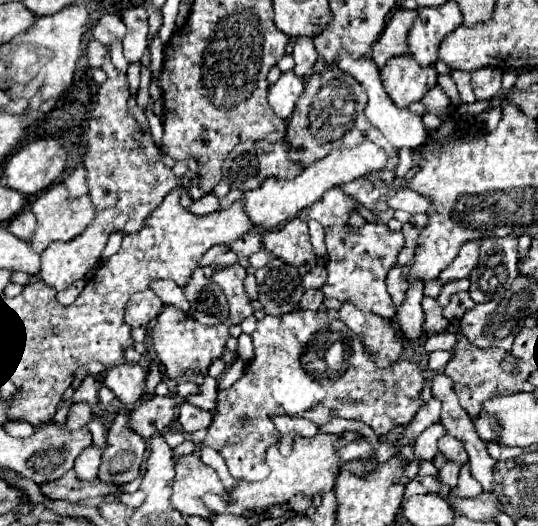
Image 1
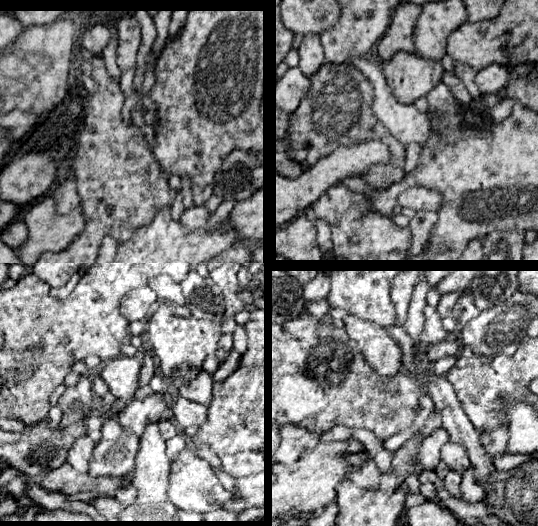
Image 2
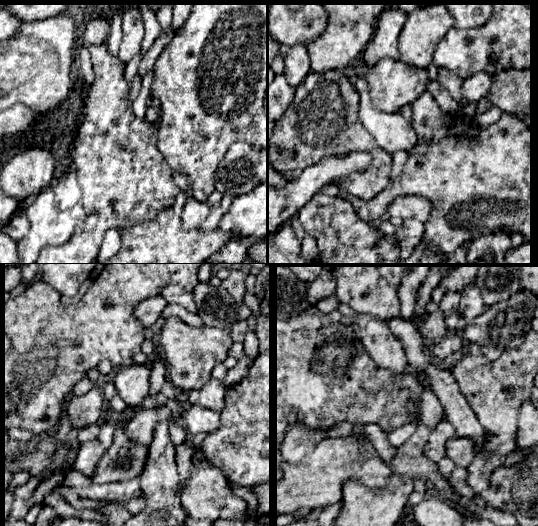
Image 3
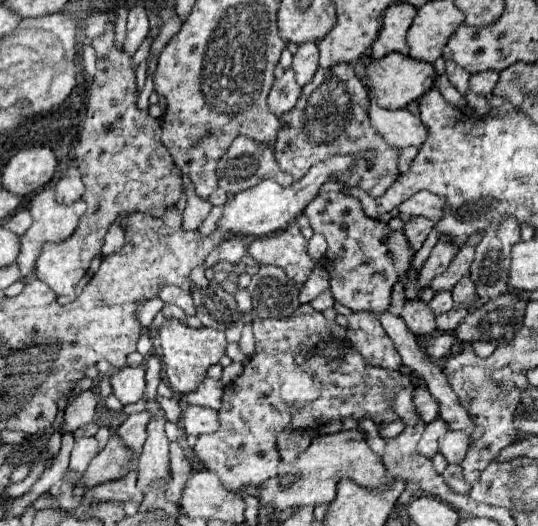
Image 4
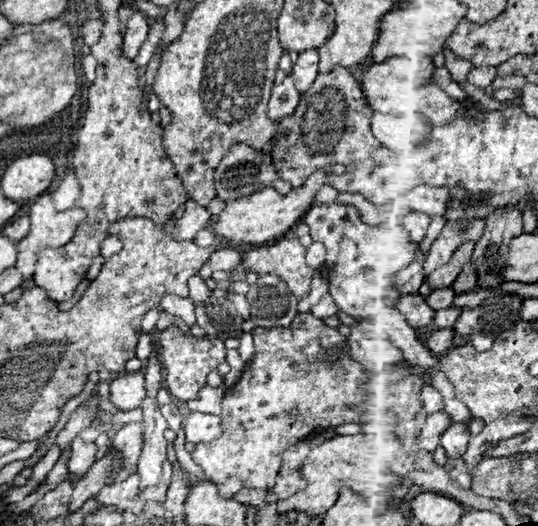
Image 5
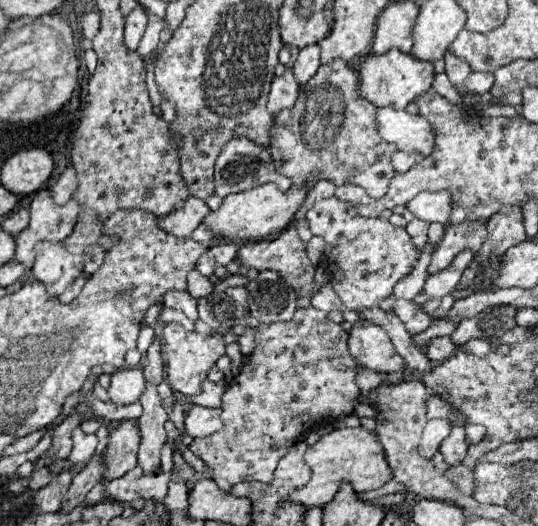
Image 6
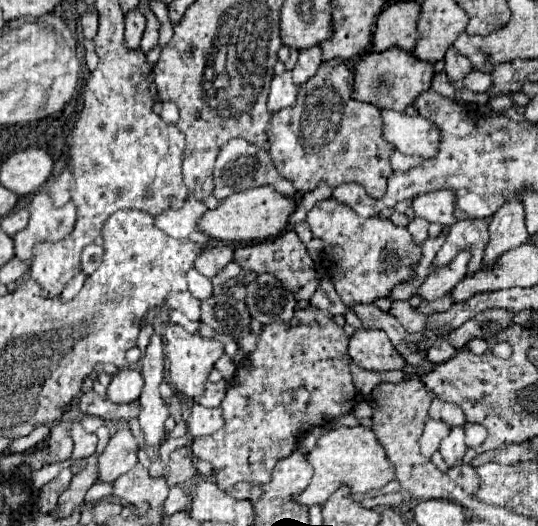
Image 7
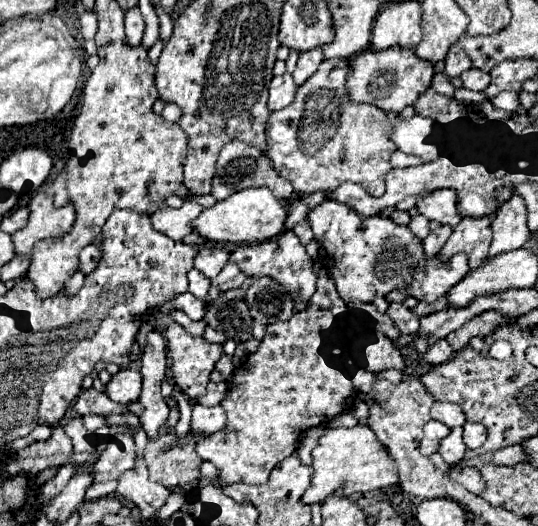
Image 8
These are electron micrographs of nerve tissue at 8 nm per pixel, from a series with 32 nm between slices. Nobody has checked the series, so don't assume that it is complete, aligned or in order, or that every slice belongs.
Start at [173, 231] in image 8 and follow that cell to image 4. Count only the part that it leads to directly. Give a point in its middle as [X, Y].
[194, 215]

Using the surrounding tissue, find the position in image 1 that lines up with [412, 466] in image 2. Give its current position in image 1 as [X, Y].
[410, 458]

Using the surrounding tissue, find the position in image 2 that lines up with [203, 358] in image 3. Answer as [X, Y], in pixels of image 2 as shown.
[193, 351]

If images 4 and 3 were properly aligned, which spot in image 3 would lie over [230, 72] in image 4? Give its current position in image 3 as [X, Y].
[226, 77]

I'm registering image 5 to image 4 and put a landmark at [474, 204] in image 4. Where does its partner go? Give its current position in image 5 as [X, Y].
[474, 197]

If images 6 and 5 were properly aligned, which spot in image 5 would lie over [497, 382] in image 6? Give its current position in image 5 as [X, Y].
[497, 375]

